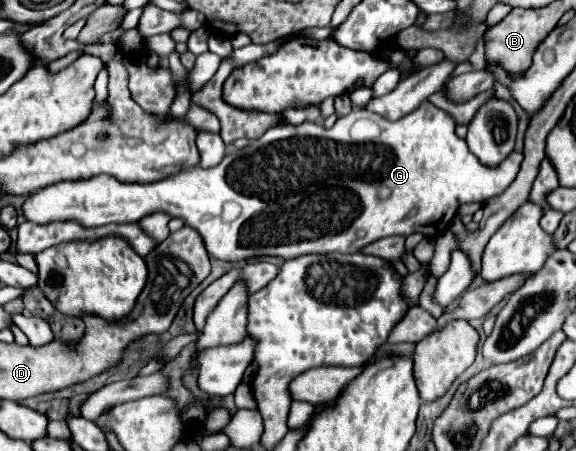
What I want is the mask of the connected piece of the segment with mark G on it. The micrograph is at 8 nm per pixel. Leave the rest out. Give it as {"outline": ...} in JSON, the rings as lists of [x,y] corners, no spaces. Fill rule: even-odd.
{"outline":[[[425,101],[425,103],[421,103],[421,107],[417,111],[413,111],[413,115],[405,115],[405,119],[401,119],[401,121],[387,121],[381,115],[371,113],[367,109],[355,109],[349,115],[337,119],[337,123],[331,129],[325,129],[323,125],[317,125],[317,123],[277,125],[277,127],[271,127],[261,139],[251,141],[247,147],[227,151],[227,155],[223,157],[223,161],[217,167],[209,167],[209,169],[193,167],[193,169],[181,171],[173,177],[167,177],[167,179],[161,179],[161,181],[155,181],[155,183],[121,183],[111,175],[97,175],[97,177],[91,177],[91,179],[85,179],[85,181],[61,181],[61,183],[55,183],[55,185],[49,185],[49,187],[41,189],[39,193],[29,195],[29,199],[23,205],[23,211],[25,211],[27,221],[31,221],[31,223],[49,223],[49,221],[73,219],[73,221],[79,221],[85,227],[101,227],[101,225],[109,225],[109,223],[135,223],[135,221],[141,221],[143,217],[151,215],[151,213],[165,213],[169,217],[183,219],[187,227],[195,229],[203,237],[207,253],[215,259],[221,259],[221,261],[243,261],[243,259],[263,257],[263,255],[277,255],[277,257],[283,257],[283,259],[295,259],[295,257],[307,255],[307,253],[335,253],[335,251],[361,253],[363,247],[375,243],[377,239],[391,237],[391,235],[407,237],[415,231],[421,231],[425,237],[435,237],[435,233],[439,235],[443,231],[441,229],[443,217],[445,217],[445,229],[447,229],[451,219],[455,217],[459,205],[487,201],[487,199],[499,195],[501,191],[505,191],[513,183],[513,179],[517,177],[521,161],[523,161],[523,155],[513,151],[499,167],[491,169],[491,167],[481,165],[479,159],[467,149],[467,143],[455,135],[455,121],[449,115],[445,115],[445,111],[433,107]],[[227,201],[231,205],[227,205],[227,219],[225,219],[223,217],[223,205]]]}

